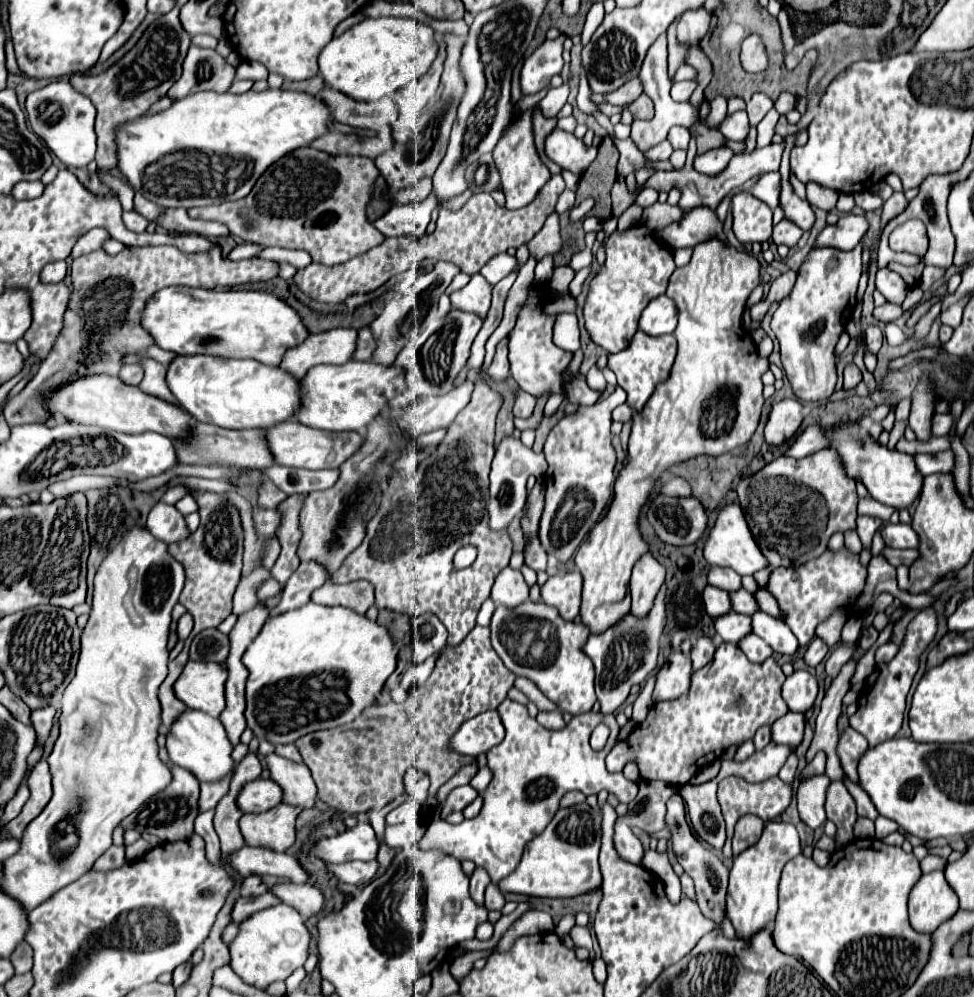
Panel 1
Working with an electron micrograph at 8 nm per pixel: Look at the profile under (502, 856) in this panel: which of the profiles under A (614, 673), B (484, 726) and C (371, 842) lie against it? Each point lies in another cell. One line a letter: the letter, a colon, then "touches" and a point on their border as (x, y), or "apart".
A: touches (607, 713)
B: touches (504, 728)
C: apart

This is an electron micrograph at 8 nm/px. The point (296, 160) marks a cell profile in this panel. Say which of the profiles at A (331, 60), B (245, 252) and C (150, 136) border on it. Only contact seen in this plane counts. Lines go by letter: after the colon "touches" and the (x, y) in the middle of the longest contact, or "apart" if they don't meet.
A: apart
B: touches (255, 243)
C: touches (254, 183)

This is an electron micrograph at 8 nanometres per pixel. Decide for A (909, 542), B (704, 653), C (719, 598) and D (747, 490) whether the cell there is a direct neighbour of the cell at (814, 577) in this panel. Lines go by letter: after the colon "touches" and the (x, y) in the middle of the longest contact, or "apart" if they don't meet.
A: apart
B: apart
C: apart
D: touches (793, 566)

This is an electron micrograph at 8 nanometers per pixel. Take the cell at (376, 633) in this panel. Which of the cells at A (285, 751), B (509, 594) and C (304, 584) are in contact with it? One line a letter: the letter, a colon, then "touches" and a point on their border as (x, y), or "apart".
A: touches (284, 744)
B: apart
C: touches (290, 609)

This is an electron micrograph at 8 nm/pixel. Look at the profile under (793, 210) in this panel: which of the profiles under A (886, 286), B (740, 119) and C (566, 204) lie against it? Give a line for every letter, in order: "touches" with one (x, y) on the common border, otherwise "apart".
A: apart
B: apart
C: apart

